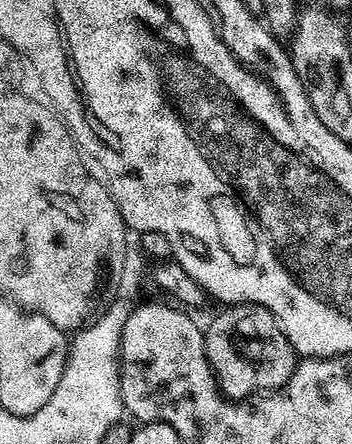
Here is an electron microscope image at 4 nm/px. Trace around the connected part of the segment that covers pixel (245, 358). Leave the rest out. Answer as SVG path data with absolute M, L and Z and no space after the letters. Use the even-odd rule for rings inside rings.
M231 304L220 309L222 312L208 325L204 325L205 353L209 365L217 375L217 384L226 398L244 400L254 394L264 394L274 388L281 388L296 370L299 357L291 346L287 334L283 334L280 322L263 306L258 304Z

